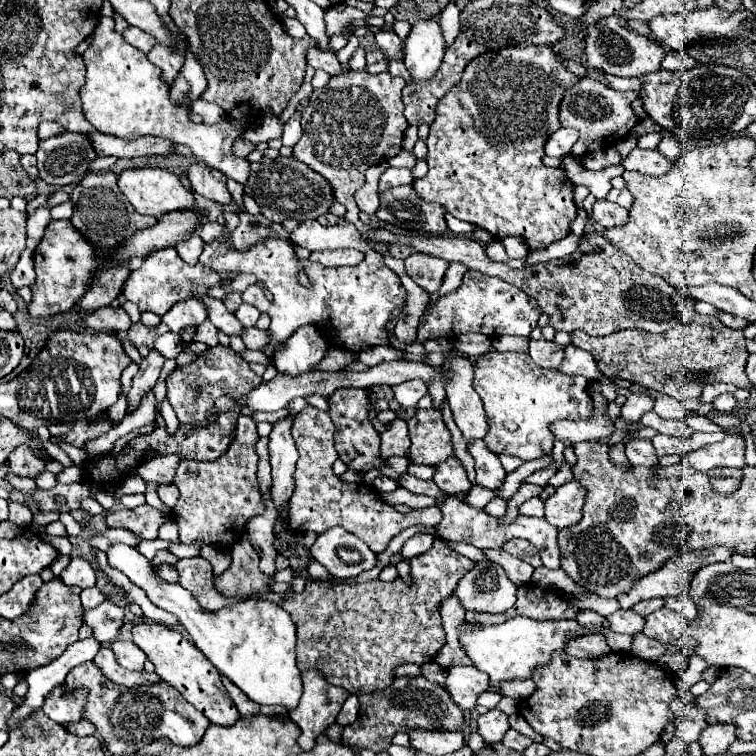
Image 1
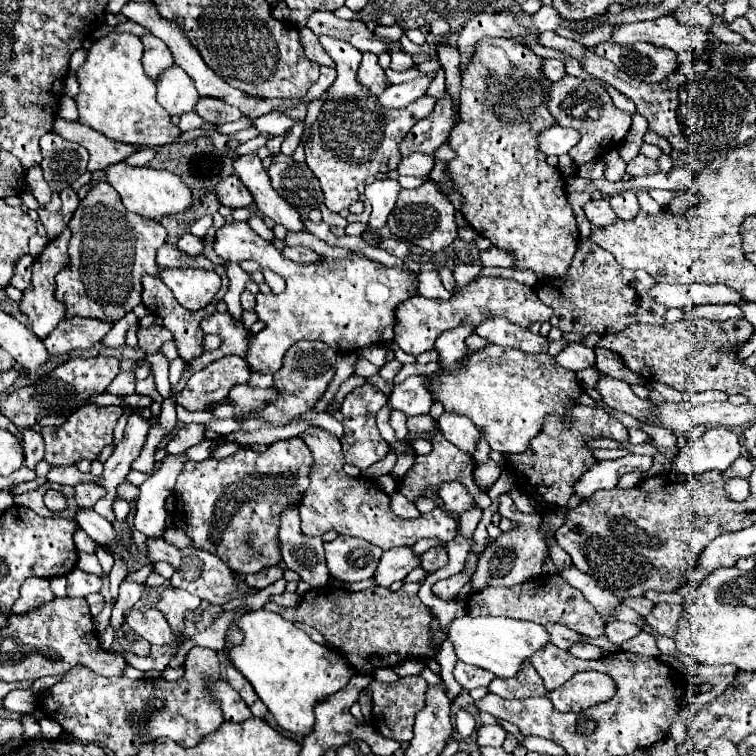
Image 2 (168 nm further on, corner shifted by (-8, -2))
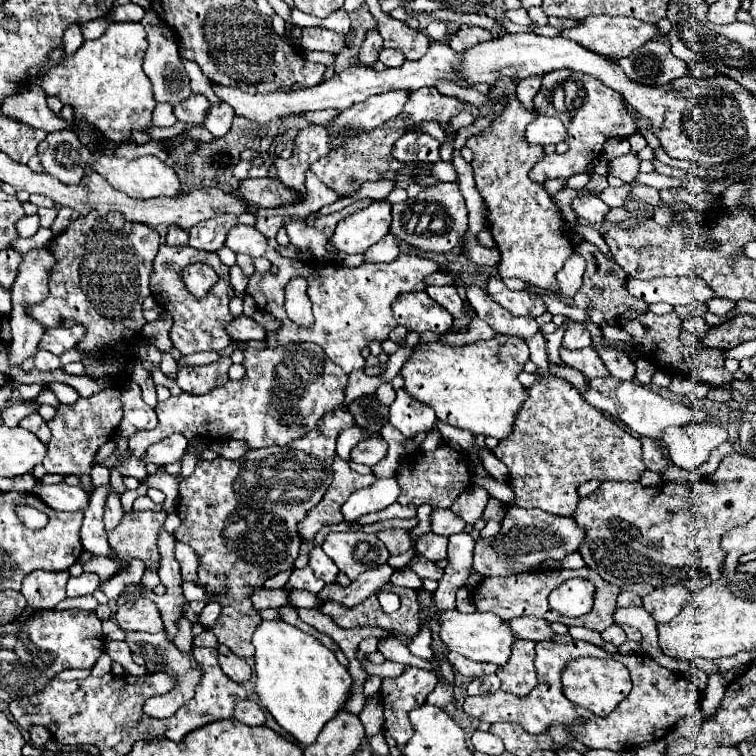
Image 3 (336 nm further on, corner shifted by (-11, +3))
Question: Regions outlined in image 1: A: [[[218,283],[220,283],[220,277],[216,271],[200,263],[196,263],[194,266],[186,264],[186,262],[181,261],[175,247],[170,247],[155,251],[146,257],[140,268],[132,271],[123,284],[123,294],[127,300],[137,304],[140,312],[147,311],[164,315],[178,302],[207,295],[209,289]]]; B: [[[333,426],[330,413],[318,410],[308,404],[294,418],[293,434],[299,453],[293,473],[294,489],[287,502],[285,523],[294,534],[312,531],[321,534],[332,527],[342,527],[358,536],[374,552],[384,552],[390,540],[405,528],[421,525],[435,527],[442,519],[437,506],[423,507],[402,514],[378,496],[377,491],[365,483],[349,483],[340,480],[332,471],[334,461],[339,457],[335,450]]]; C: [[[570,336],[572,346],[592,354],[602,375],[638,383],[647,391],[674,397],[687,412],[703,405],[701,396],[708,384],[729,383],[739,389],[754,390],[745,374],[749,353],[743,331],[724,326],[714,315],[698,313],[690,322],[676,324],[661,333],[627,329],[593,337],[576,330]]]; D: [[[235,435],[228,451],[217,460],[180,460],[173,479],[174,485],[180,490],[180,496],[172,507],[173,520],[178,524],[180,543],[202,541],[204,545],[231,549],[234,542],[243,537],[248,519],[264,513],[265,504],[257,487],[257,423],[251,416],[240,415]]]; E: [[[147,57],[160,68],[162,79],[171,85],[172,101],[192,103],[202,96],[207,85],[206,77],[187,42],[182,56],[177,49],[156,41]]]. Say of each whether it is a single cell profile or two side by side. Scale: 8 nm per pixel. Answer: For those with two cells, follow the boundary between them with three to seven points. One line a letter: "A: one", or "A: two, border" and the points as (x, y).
A: one
B: one
C: one
D: one
E: two, border (183, 56), (183, 62), (171, 85)

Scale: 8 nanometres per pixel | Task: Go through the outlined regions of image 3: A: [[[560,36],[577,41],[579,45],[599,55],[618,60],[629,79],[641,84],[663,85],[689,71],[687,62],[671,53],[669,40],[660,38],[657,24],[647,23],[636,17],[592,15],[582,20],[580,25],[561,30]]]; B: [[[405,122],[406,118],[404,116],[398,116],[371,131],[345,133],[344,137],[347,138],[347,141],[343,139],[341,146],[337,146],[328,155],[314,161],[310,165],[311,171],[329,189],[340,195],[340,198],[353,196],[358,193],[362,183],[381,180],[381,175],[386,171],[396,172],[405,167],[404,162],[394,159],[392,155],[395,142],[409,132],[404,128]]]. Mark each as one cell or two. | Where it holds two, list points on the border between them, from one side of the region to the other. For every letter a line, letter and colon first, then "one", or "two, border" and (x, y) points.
A: two, border (659, 38), (647, 40), (629, 55), (617, 59)
B: one

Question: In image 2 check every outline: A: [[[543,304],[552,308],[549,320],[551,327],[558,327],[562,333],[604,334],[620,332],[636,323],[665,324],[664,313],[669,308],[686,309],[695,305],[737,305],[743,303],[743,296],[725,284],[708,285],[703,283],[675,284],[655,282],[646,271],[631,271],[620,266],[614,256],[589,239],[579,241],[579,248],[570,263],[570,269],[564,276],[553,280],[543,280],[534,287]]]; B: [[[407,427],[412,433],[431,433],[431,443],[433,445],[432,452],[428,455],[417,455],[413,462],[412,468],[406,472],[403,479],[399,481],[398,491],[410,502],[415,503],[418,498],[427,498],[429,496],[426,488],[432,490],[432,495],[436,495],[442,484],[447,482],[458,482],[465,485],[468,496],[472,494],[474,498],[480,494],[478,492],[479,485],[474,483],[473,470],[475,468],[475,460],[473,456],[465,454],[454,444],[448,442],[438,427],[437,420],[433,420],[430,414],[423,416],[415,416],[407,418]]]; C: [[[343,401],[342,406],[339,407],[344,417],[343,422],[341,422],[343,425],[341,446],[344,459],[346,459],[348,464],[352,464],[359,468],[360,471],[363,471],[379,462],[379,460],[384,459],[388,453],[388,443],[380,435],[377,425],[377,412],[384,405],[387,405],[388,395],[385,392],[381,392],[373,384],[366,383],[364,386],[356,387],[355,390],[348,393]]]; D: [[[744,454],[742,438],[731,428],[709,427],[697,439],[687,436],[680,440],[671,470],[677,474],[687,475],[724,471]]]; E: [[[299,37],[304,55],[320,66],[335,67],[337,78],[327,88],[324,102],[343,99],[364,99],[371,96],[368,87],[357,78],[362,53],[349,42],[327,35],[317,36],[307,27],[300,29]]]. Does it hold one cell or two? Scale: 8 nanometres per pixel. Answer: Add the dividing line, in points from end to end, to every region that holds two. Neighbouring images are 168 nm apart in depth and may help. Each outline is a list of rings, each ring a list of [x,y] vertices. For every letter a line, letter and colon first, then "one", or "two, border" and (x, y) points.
A: two, border (655, 282), (647, 290), (647, 293), (667, 308)
B: one
C: one
D: one
E: two, border (319, 36), (318, 39), (321, 46), (335, 66)

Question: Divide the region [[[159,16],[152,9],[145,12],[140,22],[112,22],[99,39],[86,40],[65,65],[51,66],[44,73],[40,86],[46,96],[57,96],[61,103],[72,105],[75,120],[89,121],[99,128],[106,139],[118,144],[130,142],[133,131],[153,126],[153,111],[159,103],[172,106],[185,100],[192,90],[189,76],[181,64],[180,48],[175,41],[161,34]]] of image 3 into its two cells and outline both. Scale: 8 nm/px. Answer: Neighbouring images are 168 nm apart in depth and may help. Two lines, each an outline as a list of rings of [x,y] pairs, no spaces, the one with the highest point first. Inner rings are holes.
[[[152,9],[145,12],[140,23],[144,26],[148,35],[148,48],[144,54],[143,72],[151,81],[153,95],[157,103],[170,103],[172,106],[185,100],[192,90],[189,87],[189,76],[185,73],[185,68],[181,64],[180,48],[175,41],[166,38],[161,34],[159,16]]]
[[[112,22],[99,39],[84,41],[83,45],[66,59],[65,65],[51,66],[39,84],[46,96],[57,96],[61,103],[72,105],[75,120],[89,121],[104,133],[106,139],[114,141],[117,145],[125,144],[130,142],[133,131],[153,126],[153,111],[158,105],[151,81],[142,68],[147,48],[147,31],[140,22]]]

